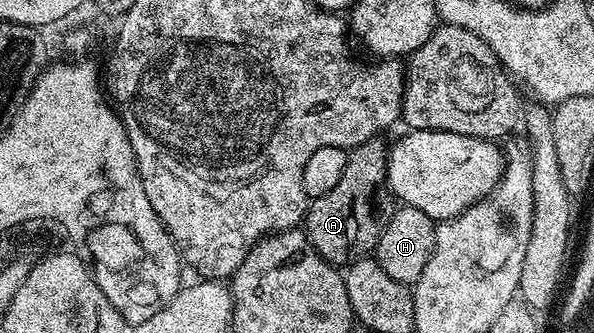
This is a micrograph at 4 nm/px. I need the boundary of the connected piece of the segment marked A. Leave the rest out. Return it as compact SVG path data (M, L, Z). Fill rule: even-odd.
M373 139L365 141L363 145L357 145L347 156L344 175L340 175L336 187L332 187L332 191L328 191L328 195L320 195L309 202L304 218L304 232L306 238L312 243L312 247L330 265L346 267L350 262L375 252L382 229L385 227L388 214L392 209L391 194L386 191L378 193L378 188L386 185L387 152L387 142L382 142L382 139Z

